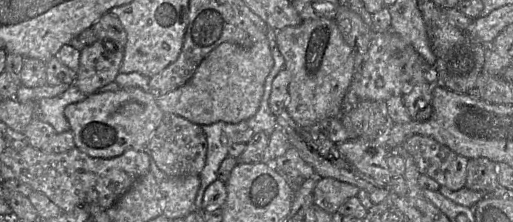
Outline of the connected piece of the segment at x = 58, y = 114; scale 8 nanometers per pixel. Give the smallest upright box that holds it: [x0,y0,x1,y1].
[37,85,87,133]

